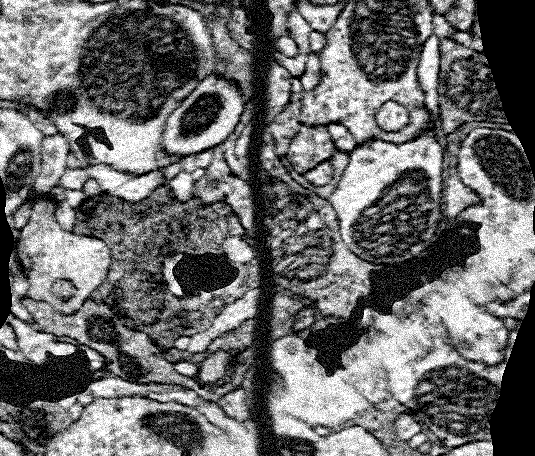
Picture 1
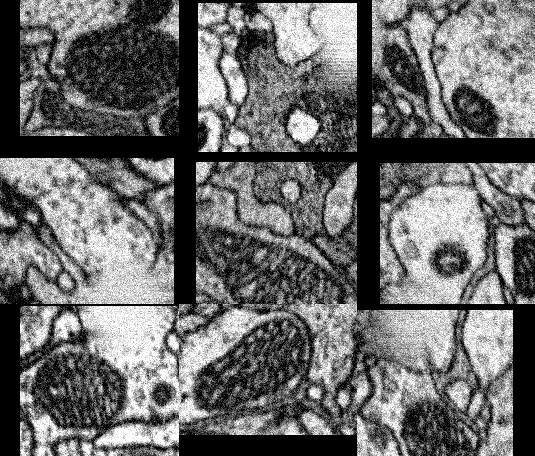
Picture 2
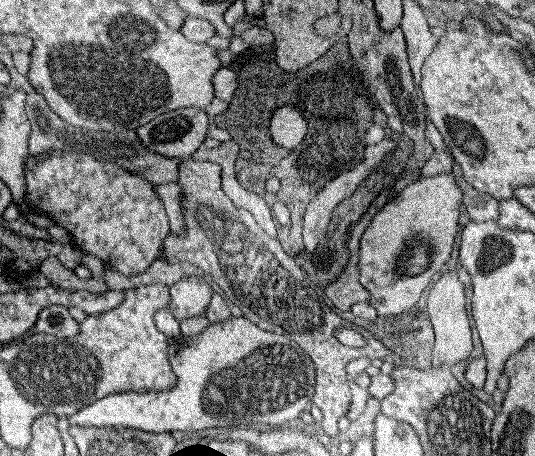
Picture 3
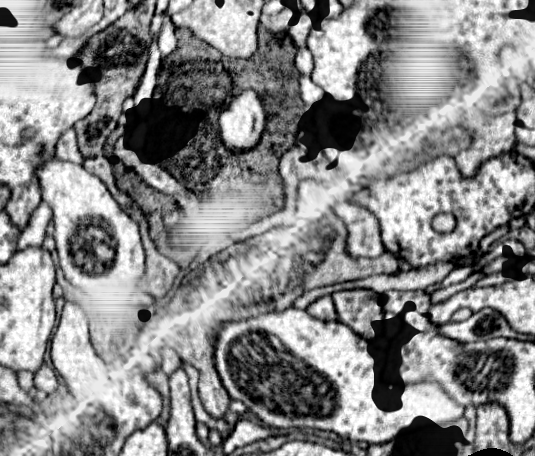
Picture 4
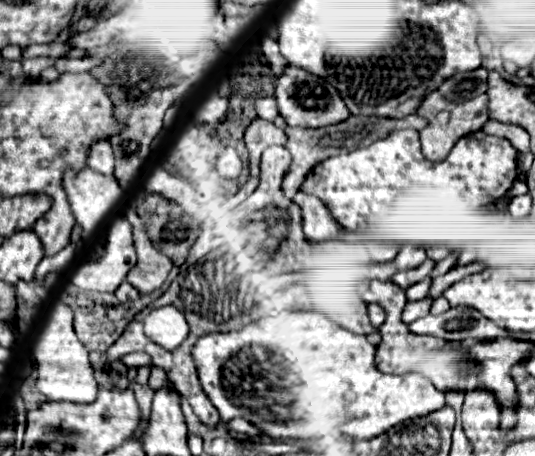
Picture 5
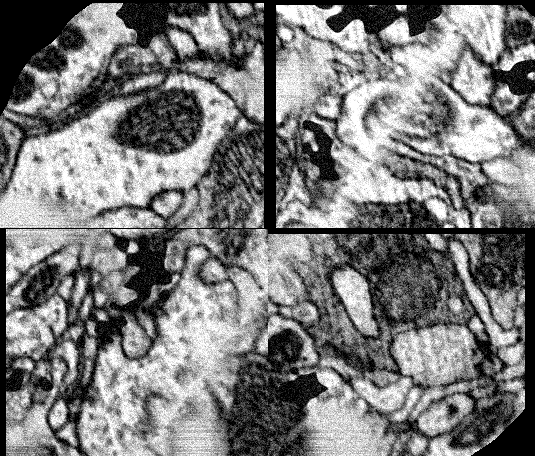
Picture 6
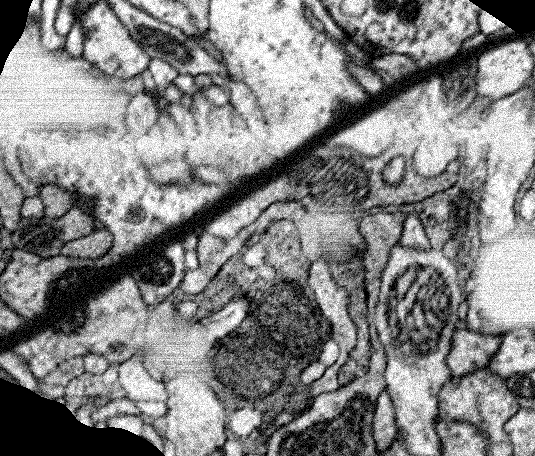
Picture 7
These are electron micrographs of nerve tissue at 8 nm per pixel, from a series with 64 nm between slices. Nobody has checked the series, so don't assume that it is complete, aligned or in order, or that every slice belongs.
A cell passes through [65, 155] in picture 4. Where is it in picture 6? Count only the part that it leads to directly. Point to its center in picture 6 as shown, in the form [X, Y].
[504, 171]

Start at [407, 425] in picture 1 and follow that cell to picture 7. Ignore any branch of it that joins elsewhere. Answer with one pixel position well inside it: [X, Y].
[533, 204]

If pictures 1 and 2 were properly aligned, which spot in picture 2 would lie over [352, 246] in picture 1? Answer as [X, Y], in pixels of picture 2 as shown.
[287, 318]

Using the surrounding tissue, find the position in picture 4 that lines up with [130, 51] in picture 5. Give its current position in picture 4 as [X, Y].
[92, 36]

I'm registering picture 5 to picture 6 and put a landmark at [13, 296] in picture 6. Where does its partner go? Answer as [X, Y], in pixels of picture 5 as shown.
[485, 332]

